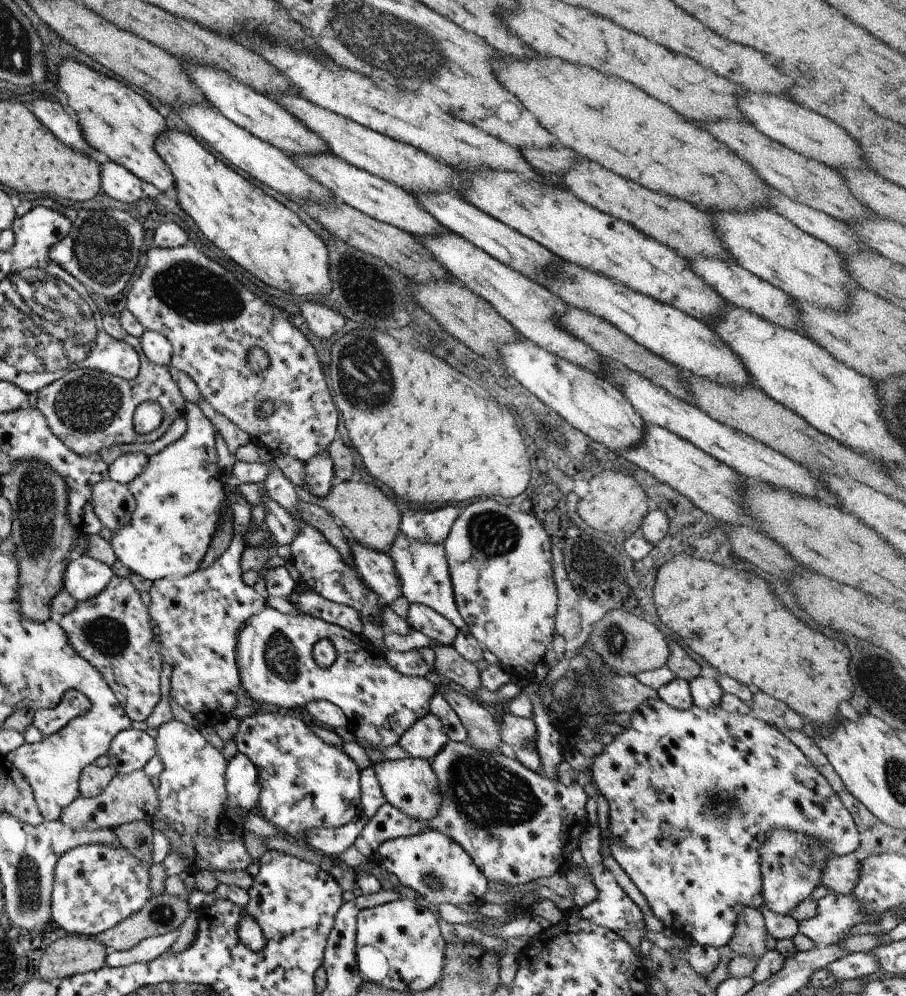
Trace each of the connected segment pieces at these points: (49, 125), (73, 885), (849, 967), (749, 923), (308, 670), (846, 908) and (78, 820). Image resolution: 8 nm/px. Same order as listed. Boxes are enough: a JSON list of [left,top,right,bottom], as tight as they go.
[[31,98,108,165],[50,845,151,936],[827,951,880,980],[729,906,767,957],[234,605,438,766],[798,893,873,947],[59,769,158,831]]

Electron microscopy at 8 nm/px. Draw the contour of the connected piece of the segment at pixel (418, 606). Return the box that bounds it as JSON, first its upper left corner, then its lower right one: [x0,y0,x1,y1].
[405,603,458,645]

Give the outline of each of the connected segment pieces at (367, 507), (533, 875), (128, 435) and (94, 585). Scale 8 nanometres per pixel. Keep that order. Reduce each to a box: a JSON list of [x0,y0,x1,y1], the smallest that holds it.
[[294,479,400,552],[354,742,588,887],[36,315,184,457],[61,555,113,601]]

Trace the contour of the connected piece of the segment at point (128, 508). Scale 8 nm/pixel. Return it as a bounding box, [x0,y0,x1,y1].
[91,478,136,533]

